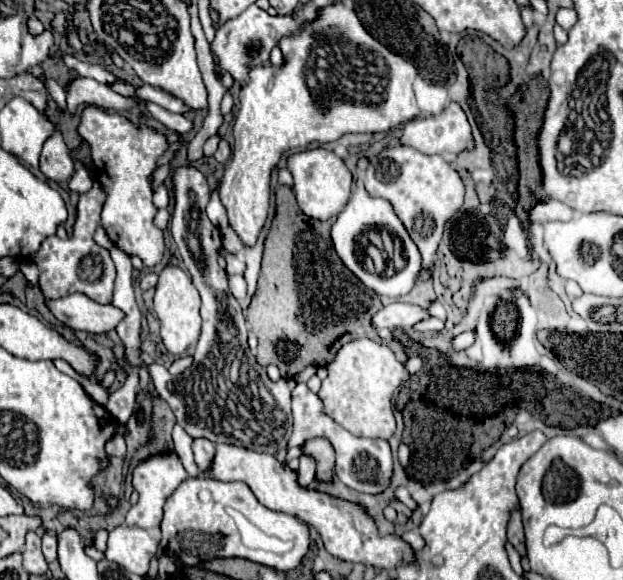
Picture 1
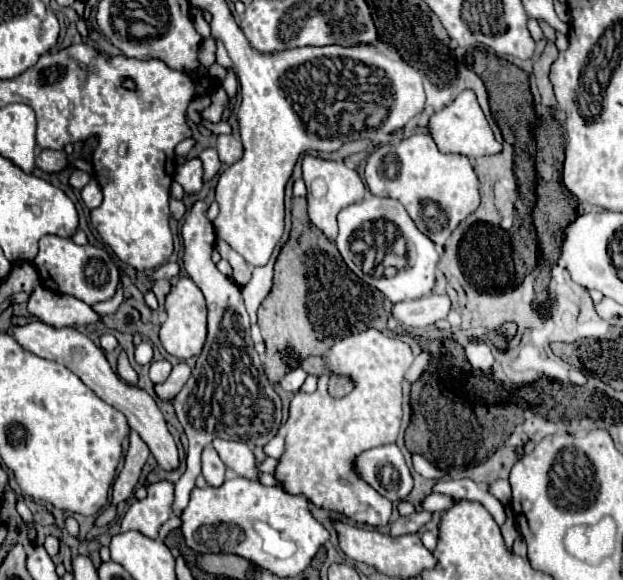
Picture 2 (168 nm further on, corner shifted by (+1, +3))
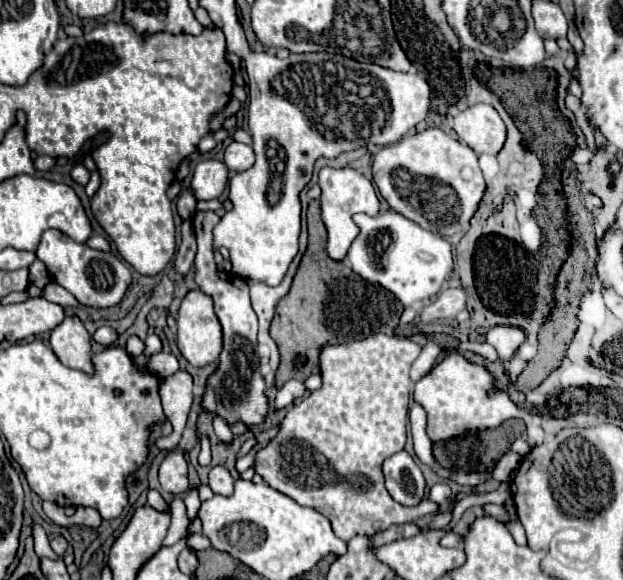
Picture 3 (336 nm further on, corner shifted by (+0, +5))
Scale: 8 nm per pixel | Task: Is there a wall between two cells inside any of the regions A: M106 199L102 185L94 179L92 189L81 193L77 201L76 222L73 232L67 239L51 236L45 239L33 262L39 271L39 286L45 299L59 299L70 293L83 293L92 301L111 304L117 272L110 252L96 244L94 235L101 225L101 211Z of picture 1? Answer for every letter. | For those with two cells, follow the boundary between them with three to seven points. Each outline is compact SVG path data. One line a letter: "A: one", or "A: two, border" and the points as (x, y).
A: one

